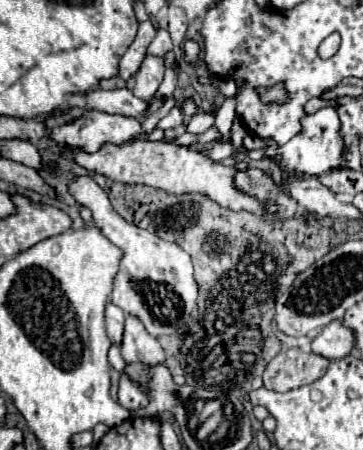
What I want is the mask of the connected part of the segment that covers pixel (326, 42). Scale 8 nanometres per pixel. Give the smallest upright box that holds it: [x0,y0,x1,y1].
[319,33,341,59]

